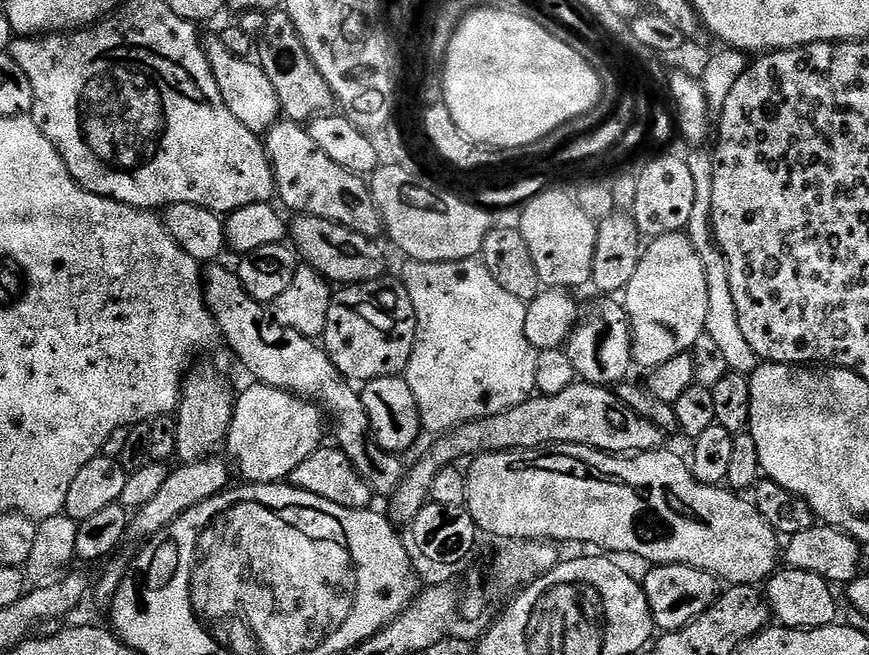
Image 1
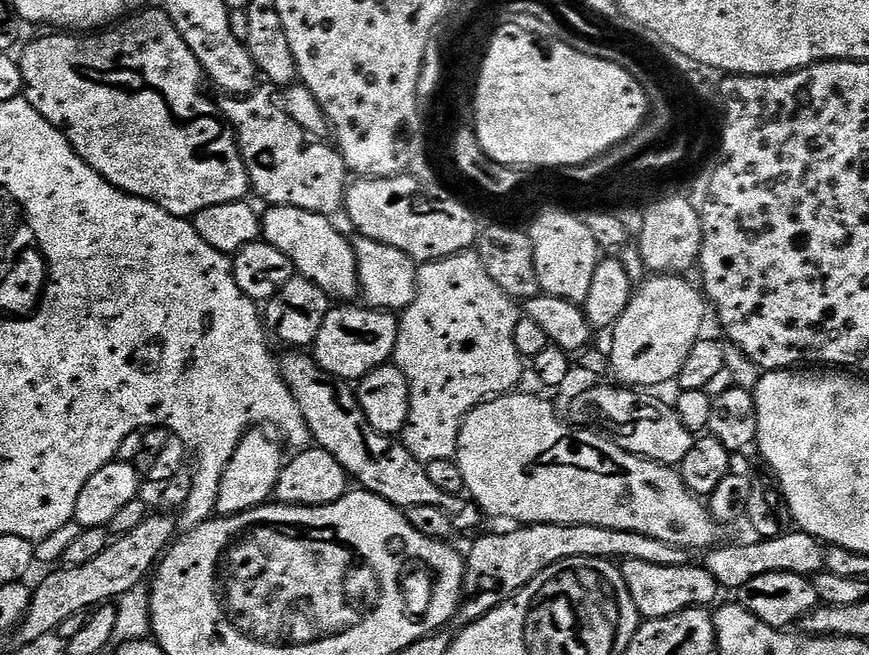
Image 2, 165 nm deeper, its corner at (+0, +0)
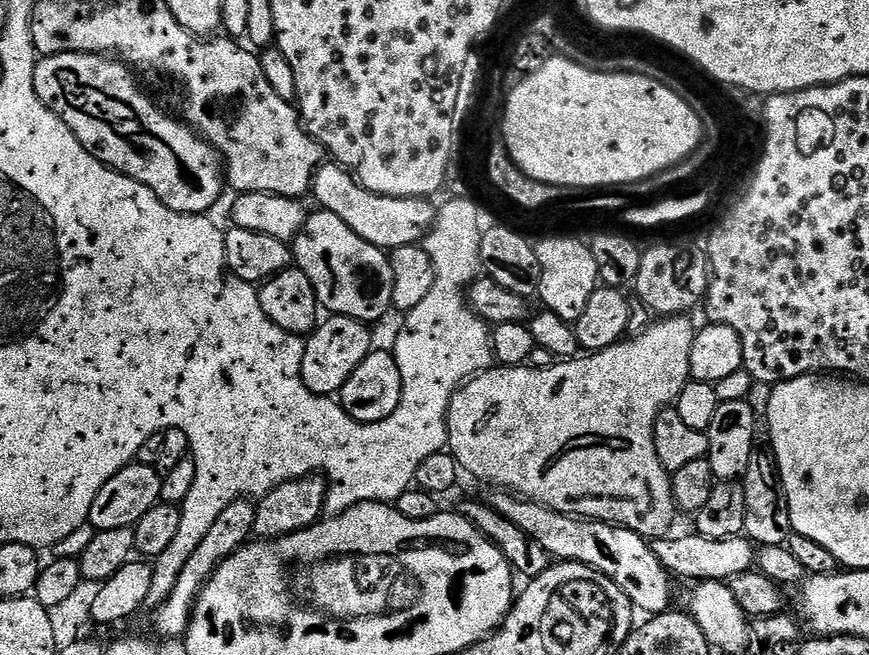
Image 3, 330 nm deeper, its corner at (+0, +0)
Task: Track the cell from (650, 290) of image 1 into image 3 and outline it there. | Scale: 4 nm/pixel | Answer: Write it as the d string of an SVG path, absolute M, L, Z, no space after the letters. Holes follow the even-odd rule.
M687 315L669 316L652 322L644 334L632 339L625 338L619 344L610 346L579 358L564 358L553 362L549 368L533 368L521 366L506 368L493 366L487 372L481 372L472 377L466 384L461 384L459 390L452 395L448 407L448 447L447 451L456 457L456 463L465 473L477 476L488 484L496 484L497 489L507 490L523 499L533 500L536 504L545 504L555 512L567 516L578 516L586 520L602 520L606 524L619 524L621 528L634 530L645 538L664 538L669 535L672 523L678 517L676 500L672 497L672 478L664 469L658 458L656 449L656 419L662 410L675 405L684 385L690 380L690 346L698 331L697 325L692 325Z

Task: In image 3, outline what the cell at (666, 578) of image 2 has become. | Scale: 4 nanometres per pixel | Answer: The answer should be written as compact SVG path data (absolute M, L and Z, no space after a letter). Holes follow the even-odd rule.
M496 490L493 493L492 497L487 497L487 504L502 514L502 518L510 518L518 530L546 549L549 557L569 564L585 564L606 574L606 578L613 580L618 590L626 594L633 609L640 611L641 608L648 612L644 614L659 614L673 607L673 577L652 552L651 543L634 530L621 528L619 524L606 524L602 520L567 516L545 504L536 504L533 500L523 499L507 490Z

